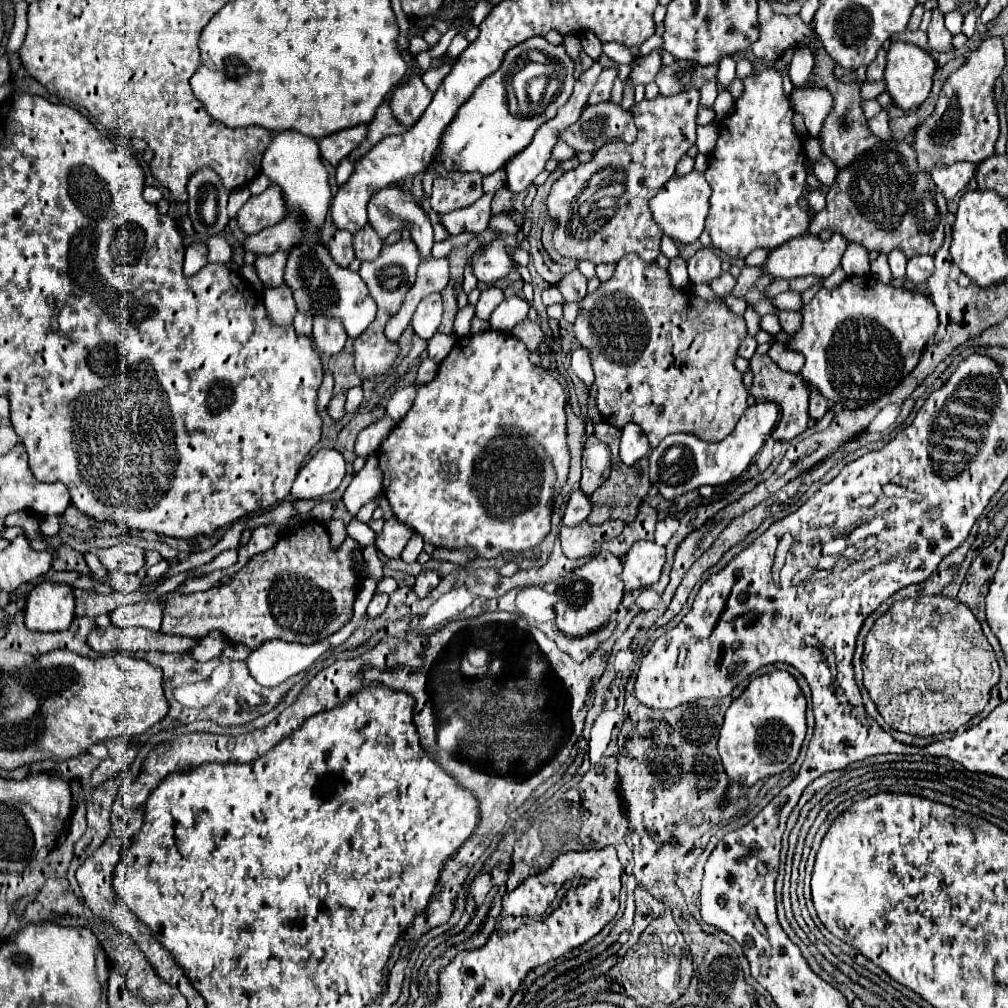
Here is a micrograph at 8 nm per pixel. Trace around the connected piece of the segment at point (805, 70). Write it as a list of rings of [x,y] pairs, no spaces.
[[[796,46],[794,48],[794,60],[790,64],[790,80],[792,84],[800,86],[804,84],[804,80],[808,78],[808,74],[812,72],[814,68],[814,54],[808,46]]]

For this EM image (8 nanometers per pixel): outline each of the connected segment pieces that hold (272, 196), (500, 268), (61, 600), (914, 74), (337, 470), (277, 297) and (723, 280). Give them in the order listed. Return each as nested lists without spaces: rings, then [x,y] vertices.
[[[268,186],[262,194],[252,196],[238,212],[236,222],[244,234],[256,234],[266,226],[274,226],[284,218],[284,200],[276,186]]]
[[[500,238],[492,240],[492,244],[484,246],[484,254],[474,264],[474,274],[480,282],[496,282],[506,278],[511,272],[517,272],[524,282],[532,283],[532,276],[527,267],[518,266],[512,262],[510,254],[504,248]]]
[[[66,584],[36,586],[24,608],[24,624],[32,632],[64,632],[74,620],[74,590]]]
[[[892,42],[888,50],[888,64],[886,64],[884,80],[888,86],[888,94],[892,96],[892,102],[900,106],[904,112],[918,108],[928,98],[932,90],[932,82],[934,82],[934,72],[936,72],[936,60],[932,58],[932,54],[928,54],[926,50],[914,44]]]
[[[322,448],[298,472],[290,494],[296,500],[312,500],[334,492],[346,476],[346,462],[340,452]]]
[[[278,286],[278,288],[268,288],[264,290],[264,306],[268,310],[270,322],[288,328],[294,322],[296,316],[296,304],[292,302],[292,292],[288,286]]]
[[[724,272],[724,274],[720,274],[716,280],[710,282],[710,288],[714,290],[714,294],[716,294],[718,298],[728,298],[728,296],[732,294],[734,284],[736,284],[736,280],[734,280],[728,272]]]

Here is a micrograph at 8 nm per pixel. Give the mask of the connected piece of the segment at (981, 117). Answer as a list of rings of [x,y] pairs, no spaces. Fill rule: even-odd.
[[[990,36],[978,46],[978,50],[970,54],[970,60],[946,80],[942,94],[936,102],[936,110],[914,132],[912,148],[916,150],[920,170],[930,174],[936,166],[942,164],[956,164],[956,162],[980,164],[982,160],[994,154],[994,144],[1000,136],[994,88],[996,88],[996,78],[1002,74],[1004,64],[1006,56],[1002,38]]]

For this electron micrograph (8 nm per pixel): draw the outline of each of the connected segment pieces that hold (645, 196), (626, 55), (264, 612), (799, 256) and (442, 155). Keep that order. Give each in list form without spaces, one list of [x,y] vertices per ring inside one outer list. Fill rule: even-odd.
[[[686,90],[684,94],[658,96],[654,100],[642,100],[632,106],[634,124],[638,128],[638,138],[632,144],[608,142],[600,148],[588,164],[580,164],[576,170],[562,174],[546,200],[548,218],[554,220],[554,248],[562,258],[588,260],[592,264],[616,264],[628,254],[636,254],[642,262],[652,264],[660,254],[660,228],[652,222],[648,202],[650,198],[672,178],[678,160],[688,152],[696,140],[696,114],[698,114],[698,90]]]
[[[604,42],[604,44],[602,44],[602,52],[604,52],[610,60],[614,60],[616,64],[630,64],[632,58],[634,58],[626,46],[616,44],[616,42]]]
[[[306,520],[302,522],[302,526],[288,530],[276,542],[274,548],[252,556],[228,586],[196,592],[192,596],[172,596],[170,600],[166,600],[160,632],[200,640],[216,630],[232,644],[244,644],[250,650],[260,648],[268,640],[284,640],[298,644],[322,642],[342,630],[352,620],[352,606],[360,588],[360,576],[356,572],[356,562],[352,554],[358,548],[360,544],[352,538],[346,538],[340,548],[332,548],[326,526],[318,520]]]
[[[804,234],[800,238],[784,242],[784,246],[778,246],[776,250],[772,250],[766,260],[766,270],[774,278],[798,278],[798,276],[808,276],[808,274],[814,274],[818,278],[820,276],[828,278],[834,270],[840,268],[846,246],[848,246],[848,240],[842,238],[840,234],[832,234],[828,240],[820,240],[818,236]]]
[[[530,38],[522,44],[534,44],[534,48],[542,50],[544,54],[548,52],[550,58],[558,58],[562,64],[564,64],[564,70],[566,70],[566,78],[564,78],[564,88],[562,92],[546,106],[546,110],[542,110],[540,114],[534,114],[534,116],[514,116],[510,112],[510,106],[508,106],[508,90],[506,90],[506,80],[510,76],[510,60],[504,58],[500,70],[496,70],[496,74],[488,76],[478,88],[476,88],[476,94],[472,94],[472,98],[464,104],[464,110],[460,110],[460,114],[450,122],[448,130],[444,130],[444,136],[442,136],[442,142],[440,142],[440,148],[436,150],[434,154],[434,162],[442,162],[442,166],[436,166],[436,170],[440,174],[448,172],[452,166],[456,166],[458,170],[462,172],[480,172],[484,176],[496,172],[498,168],[502,168],[508,158],[516,156],[520,150],[524,150],[524,146],[530,144],[532,140],[532,134],[544,124],[548,122],[550,118],[556,116],[558,108],[570,98],[572,94],[572,88],[574,88],[574,60],[566,54],[564,46],[554,46],[550,44],[546,38]]]

